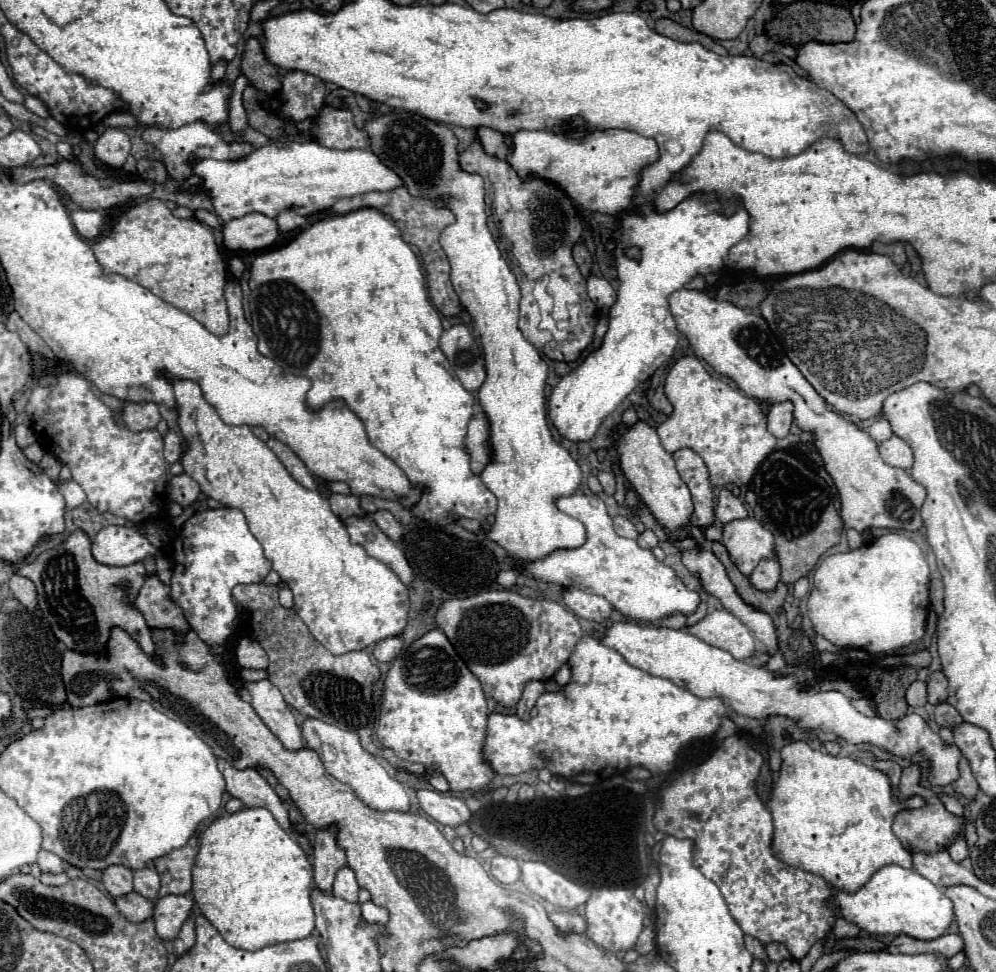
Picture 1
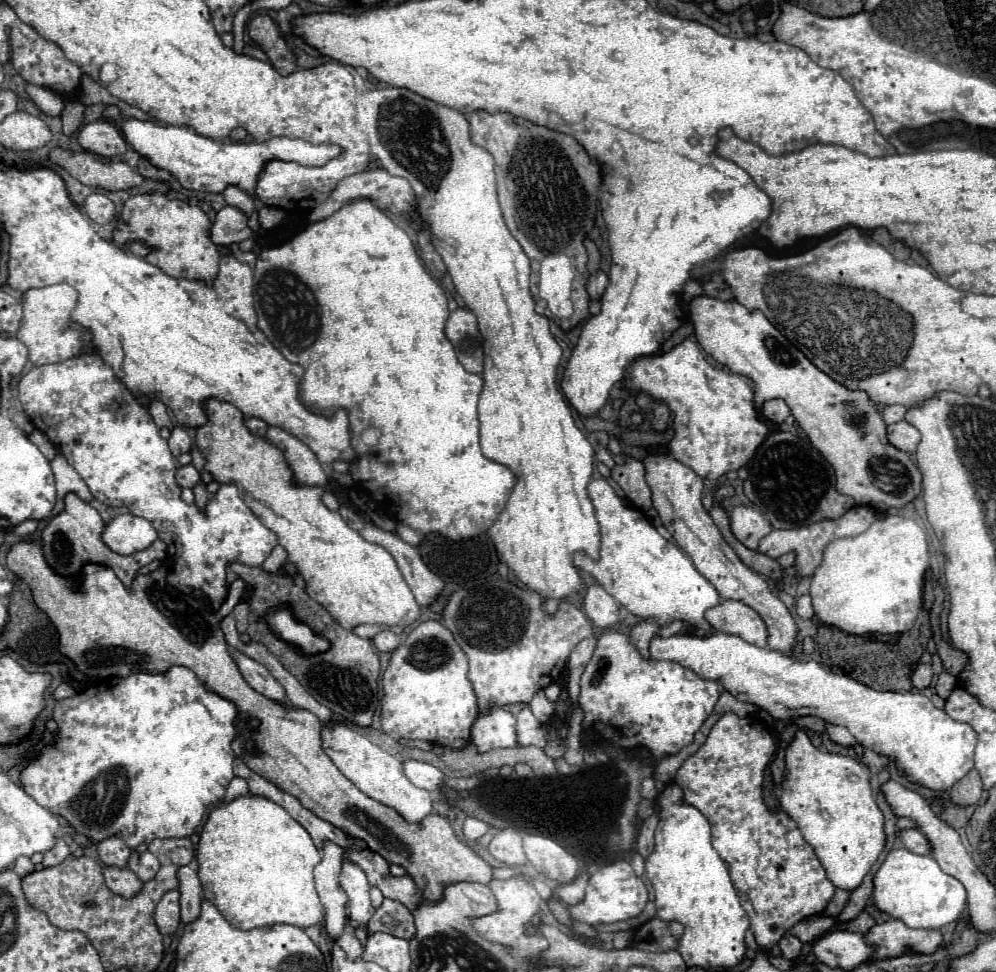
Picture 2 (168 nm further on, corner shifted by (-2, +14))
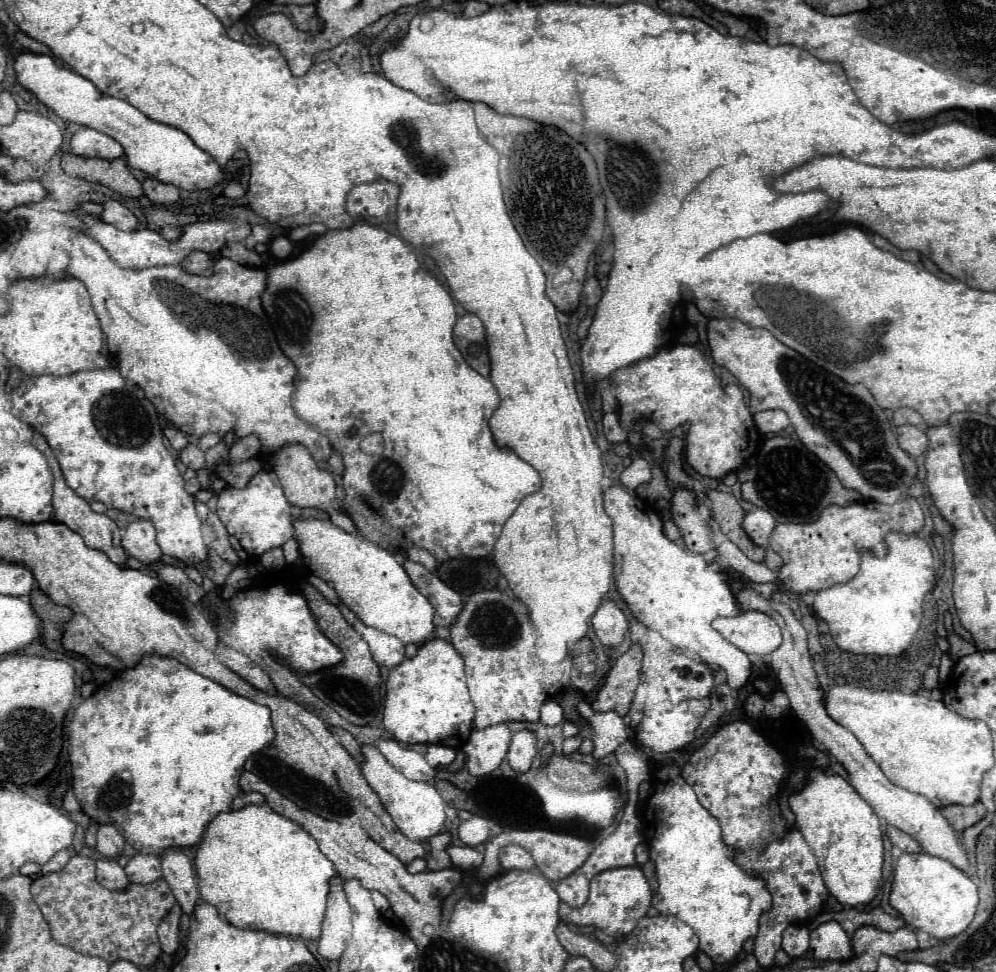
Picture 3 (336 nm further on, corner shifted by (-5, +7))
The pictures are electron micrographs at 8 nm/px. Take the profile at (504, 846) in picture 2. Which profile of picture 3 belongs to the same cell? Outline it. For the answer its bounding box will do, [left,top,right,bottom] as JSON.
[499,845,535,871]

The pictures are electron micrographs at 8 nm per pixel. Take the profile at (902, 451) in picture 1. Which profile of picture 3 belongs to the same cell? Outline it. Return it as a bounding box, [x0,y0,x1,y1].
[895,425,927,457]

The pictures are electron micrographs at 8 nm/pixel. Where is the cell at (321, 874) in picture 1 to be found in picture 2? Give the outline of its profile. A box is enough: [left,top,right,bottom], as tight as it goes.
[314,842,348,940]

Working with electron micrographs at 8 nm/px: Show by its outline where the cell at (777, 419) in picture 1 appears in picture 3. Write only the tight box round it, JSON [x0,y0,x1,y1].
[755,411,789,433]

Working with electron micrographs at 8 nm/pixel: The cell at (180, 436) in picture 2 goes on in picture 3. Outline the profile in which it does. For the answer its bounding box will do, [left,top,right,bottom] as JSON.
[179,443,205,469]

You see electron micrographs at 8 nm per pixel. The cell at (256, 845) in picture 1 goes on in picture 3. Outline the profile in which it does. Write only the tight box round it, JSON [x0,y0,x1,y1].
[195,803,337,939]

